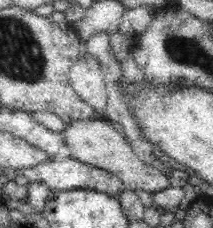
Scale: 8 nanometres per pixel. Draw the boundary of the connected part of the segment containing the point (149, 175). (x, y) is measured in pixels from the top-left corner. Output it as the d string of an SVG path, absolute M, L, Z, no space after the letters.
M107 119L73 120L68 123L63 132L71 158L93 167L100 167L111 175L116 175L127 190L143 189L143 191L153 194L174 184L175 173L145 165L133 151L131 145L124 140L123 134L115 131L113 124Z

